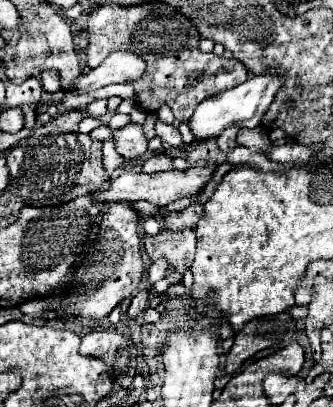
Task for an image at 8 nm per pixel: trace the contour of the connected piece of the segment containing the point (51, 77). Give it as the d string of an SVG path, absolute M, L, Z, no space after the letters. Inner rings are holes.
M44 70L40 74L40 78L42 78L42 84L44 84L44 90L46 92L60 92L62 90L60 78L58 78L58 74L54 70Z

